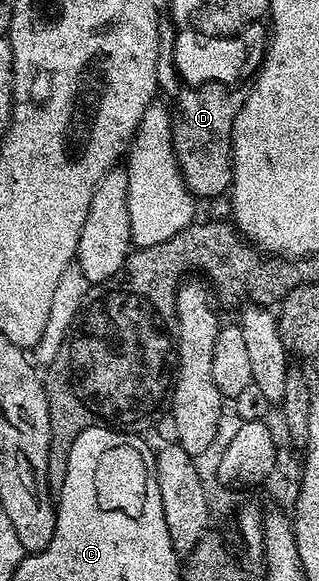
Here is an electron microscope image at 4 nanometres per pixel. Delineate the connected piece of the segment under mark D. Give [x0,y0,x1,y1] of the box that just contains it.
[173,85,244,201]

